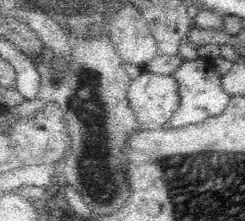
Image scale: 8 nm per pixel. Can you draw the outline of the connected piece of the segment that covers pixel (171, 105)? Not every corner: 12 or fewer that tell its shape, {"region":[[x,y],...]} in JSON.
{"region":[[154,67],[127,97],[143,130],[164,126],[180,100],[177,80]]}

